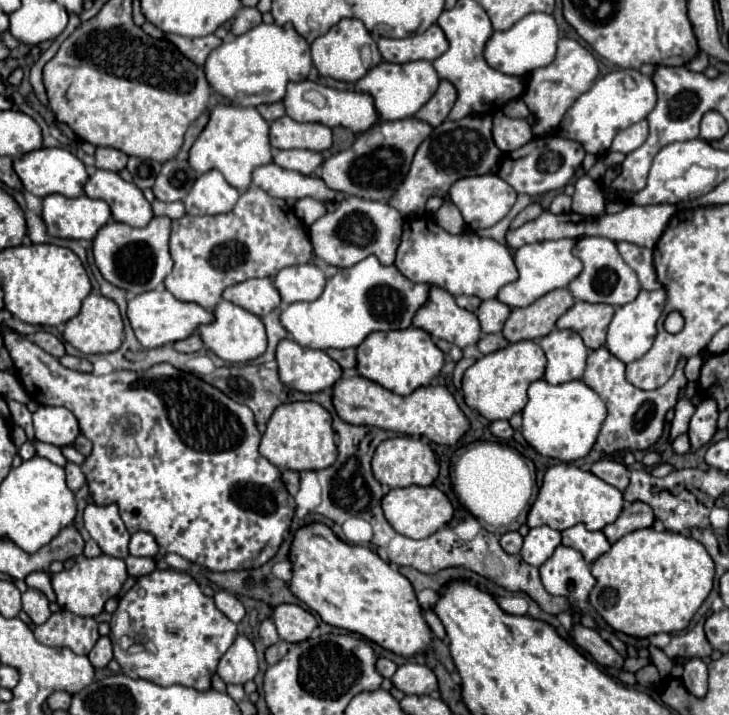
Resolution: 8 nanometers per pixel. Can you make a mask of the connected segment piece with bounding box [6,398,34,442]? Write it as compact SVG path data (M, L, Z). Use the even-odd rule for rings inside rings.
M6 398L6 402L8 402L8 408L10 408L10 414L12 414L12 420L14 420L14 424L22 426L22 428L26 430L26 436L28 436L28 440L30 440L30 442L34 442L32 414L30 414L30 410L26 408L26 404L22 404L22 402L16 402L16 400L10 400L10 398Z

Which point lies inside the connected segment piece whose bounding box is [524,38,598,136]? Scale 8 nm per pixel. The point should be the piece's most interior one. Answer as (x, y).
(551, 90)

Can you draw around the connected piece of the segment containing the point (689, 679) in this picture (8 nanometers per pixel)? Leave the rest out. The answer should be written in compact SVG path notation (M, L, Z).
M690 658L684 664L684 674L682 674L684 686L694 694L694 696L704 696L708 690L708 670L704 660L700 658Z

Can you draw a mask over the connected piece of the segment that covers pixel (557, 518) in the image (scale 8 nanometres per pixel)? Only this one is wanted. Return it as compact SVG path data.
M556 464L546 470L540 492L536 502L530 506L528 512L528 526L550 526L554 530L566 530L576 524L584 524L588 530L602 530L604 526L612 524L622 512L622 492L608 482L600 480L592 472L580 470L574 464Z

